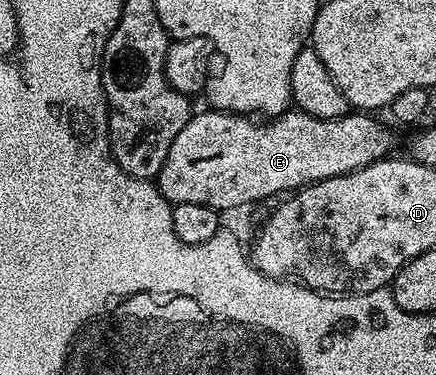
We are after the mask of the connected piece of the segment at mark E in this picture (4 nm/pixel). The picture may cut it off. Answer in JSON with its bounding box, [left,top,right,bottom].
[157,111,396,211]

